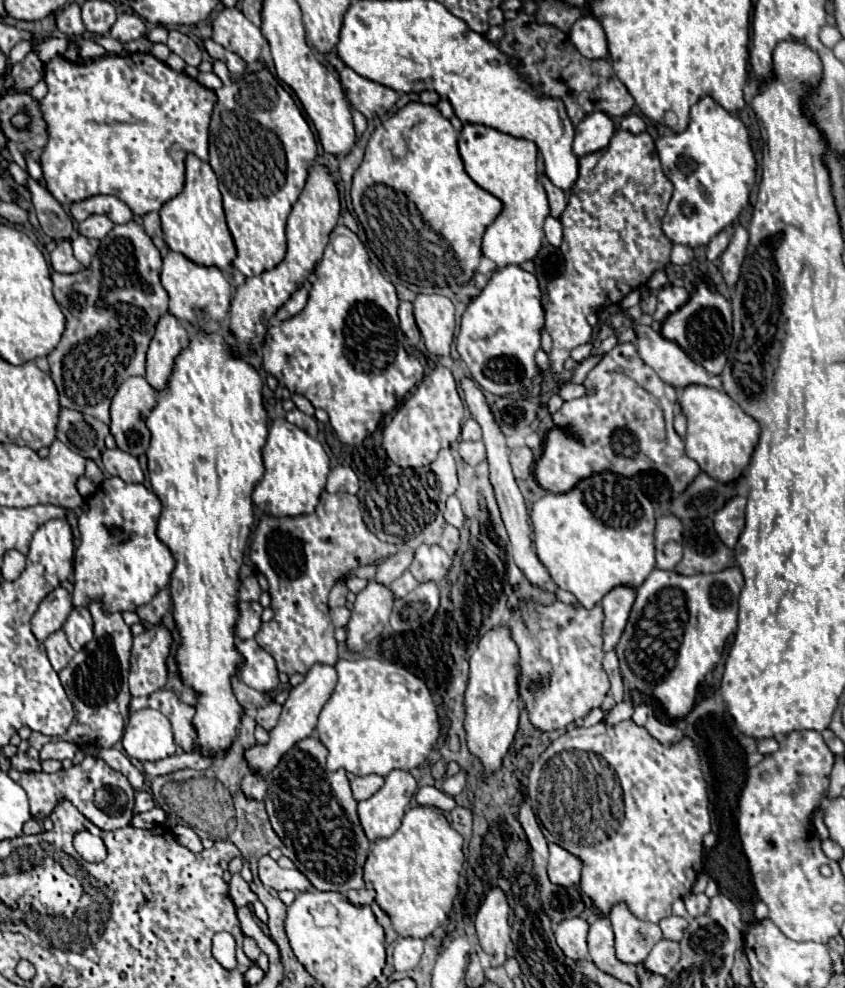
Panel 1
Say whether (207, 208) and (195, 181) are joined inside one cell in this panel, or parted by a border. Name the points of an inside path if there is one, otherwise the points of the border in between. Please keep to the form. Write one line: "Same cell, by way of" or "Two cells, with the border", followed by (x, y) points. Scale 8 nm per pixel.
Same cell, by way of (200, 196)

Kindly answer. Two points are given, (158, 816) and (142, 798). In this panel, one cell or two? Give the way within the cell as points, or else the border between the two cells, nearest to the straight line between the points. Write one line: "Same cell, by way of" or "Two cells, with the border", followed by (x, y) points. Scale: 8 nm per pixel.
Two cells, with the border (133, 815), (150, 811), (150, 809), (153, 809), (156, 804)

